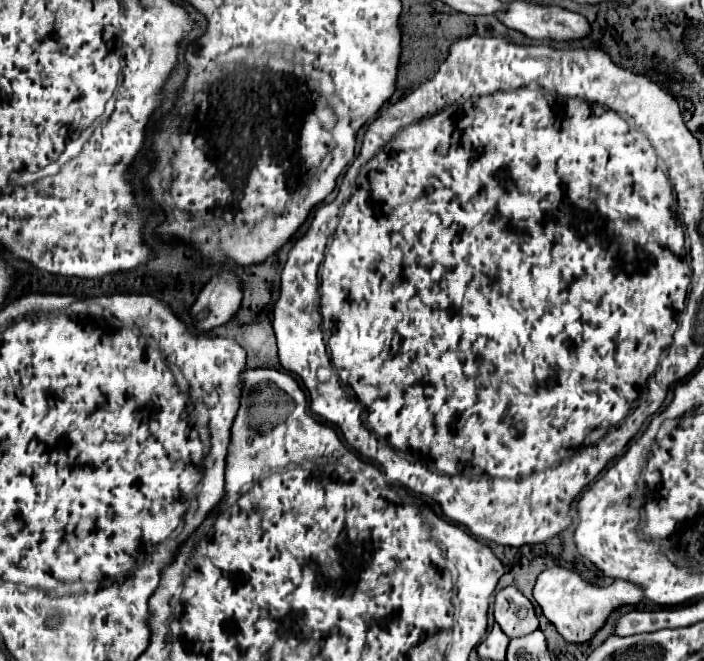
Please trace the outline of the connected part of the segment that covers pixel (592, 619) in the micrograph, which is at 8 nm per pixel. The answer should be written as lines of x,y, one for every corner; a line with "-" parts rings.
554,566
544,570
534,586
534,600
540,604
544,616
556,626
556,630
564,636
564,640
572,644
584,644
594,638
594,634
606,624
608,616
622,606
636,606
644,600
642,588
634,586
626,580
614,580
614,584
606,588
592,586
584,582
576,572

